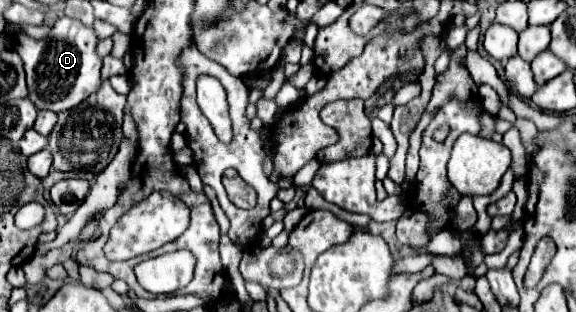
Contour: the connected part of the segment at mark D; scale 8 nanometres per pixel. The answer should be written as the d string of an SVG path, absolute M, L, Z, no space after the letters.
M60 18L48 38L34 40L26 34L16 36L16 52L24 60L28 98L38 110L66 112L84 102L92 92L100 88L100 68L102 60L96 56L96 32L84 26L80 20Z

